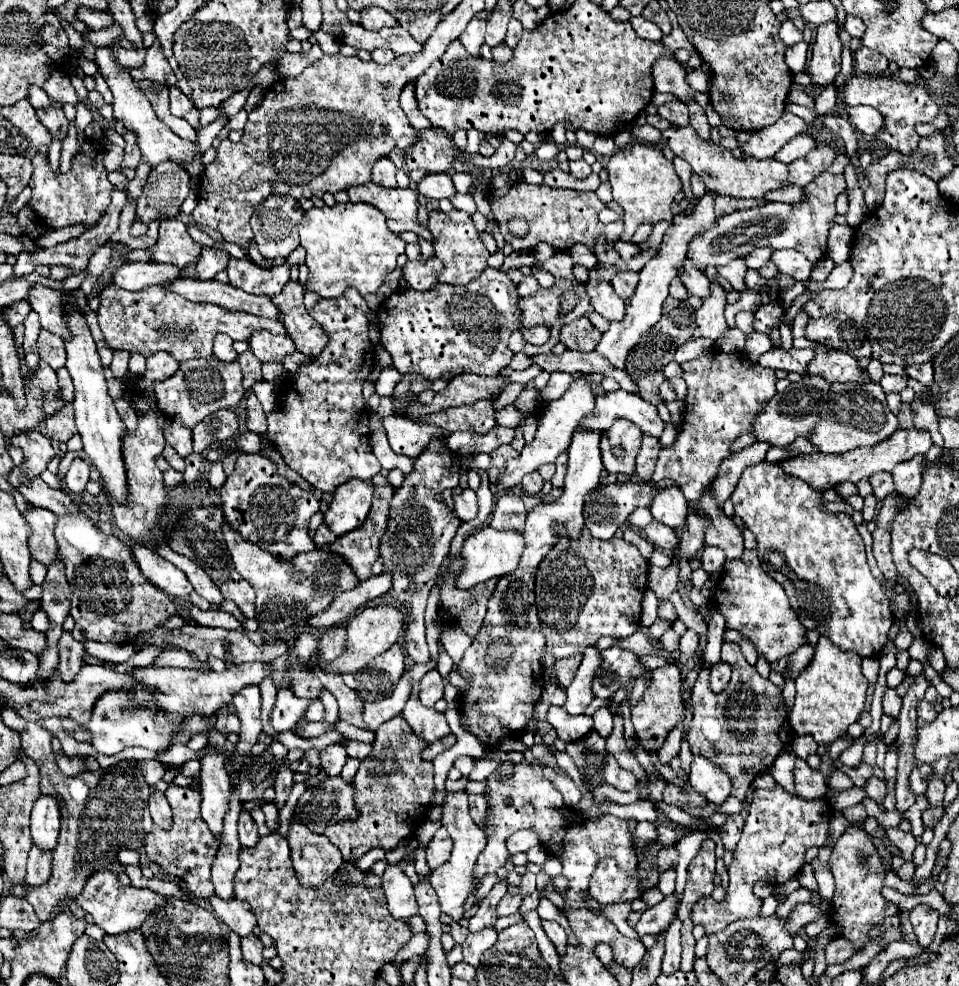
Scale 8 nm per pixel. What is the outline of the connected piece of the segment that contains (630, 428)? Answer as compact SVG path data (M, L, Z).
M616 420L600 440L604 468L610 474L632 474L640 442L640 428L636 428L630 420Z

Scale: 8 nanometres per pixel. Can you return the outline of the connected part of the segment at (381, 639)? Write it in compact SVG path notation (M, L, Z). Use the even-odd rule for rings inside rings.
M388 604L376 606L376 608L364 608L356 616L350 618L346 630L348 630L346 650L342 652L342 656L338 656L332 662L322 660L320 670L330 672L330 674L356 674L356 672L360 672L360 668L364 668L364 664L368 664L378 654L386 652L392 644L400 642L400 636L404 632L404 616L398 608L388 606Z

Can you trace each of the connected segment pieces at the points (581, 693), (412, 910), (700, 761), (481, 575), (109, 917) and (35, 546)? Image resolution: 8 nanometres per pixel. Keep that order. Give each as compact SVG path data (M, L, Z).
M588 646L582 658L582 664L578 666L572 684L566 688L566 702L564 702L564 710L572 716L584 714L586 706L592 702L592 676L596 672L596 668L600 666L600 658L598 652Z
M386 866L386 872L382 876L382 888L386 892L386 902L392 918L408 920L418 914L414 886L398 866Z
M694 756L688 784L694 788L694 792L700 792L700 796L704 796L710 804L722 804L732 790L728 774L704 756Z
M490 526L480 528L470 534L462 548L462 558L466 560L464 570L458 576L458 588L472 588L474 584L486 582L490 578L500 578L512 574L518 568L518 560L524 552L524 536L520 532L500 532Z
M98 870L92 876L88 876L88 882L84 884L82 894L76 898L76 902L92 916L94 924L98 924L106 934L120 934L126 930L140 928L142 922L150 912L164 906L164 896L148 890L148 888L136 888L136 886L124 886L120 884L118 876L112 870Z
M30 508L24 518L32 528L32 536L28 536L32 558L42 564L50 564L58 558L58 546L54 540L56 514L44 508Z

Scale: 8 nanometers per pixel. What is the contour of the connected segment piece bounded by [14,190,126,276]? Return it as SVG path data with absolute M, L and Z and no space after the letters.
M114 190L114 192L112 192L112 202L110 202L110 206L106 208L104 218L100 218L100 222L98 222L92 230L86 230L86 232L84 232L84 234L80 234L78 238L72 238L72 240L68 240L68 242L64 242L64 244L56 244L56 246L46 248L46 250L40 250L40 252L24 252L24 256L16 256L14 276L30 274L38 264L46 264L46 266L60 264L60 266L68 266L68 268L72 268L72 272L74 272L74 274L84 272L84 270L86 270L86 266L88 266L90 256L92 256L100 246L104 246L104 244L108 242L108 238L110 238L110 234L112 234L112 232L116 232L116 228L118 228L118 216L120 216L120 210L122 210L124 202L126 202L126 192Z

